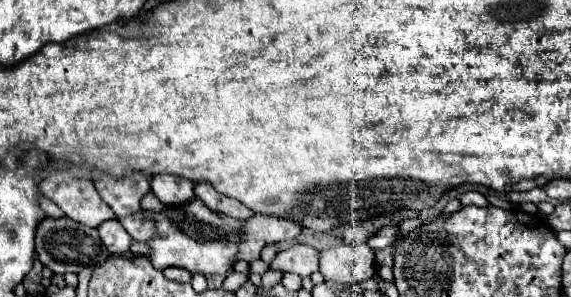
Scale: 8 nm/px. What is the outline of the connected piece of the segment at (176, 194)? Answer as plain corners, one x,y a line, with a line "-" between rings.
168,174
154,176
150,182
150,188
154,196
166,206
188,204
194,198
194,184
178,176
168,176

